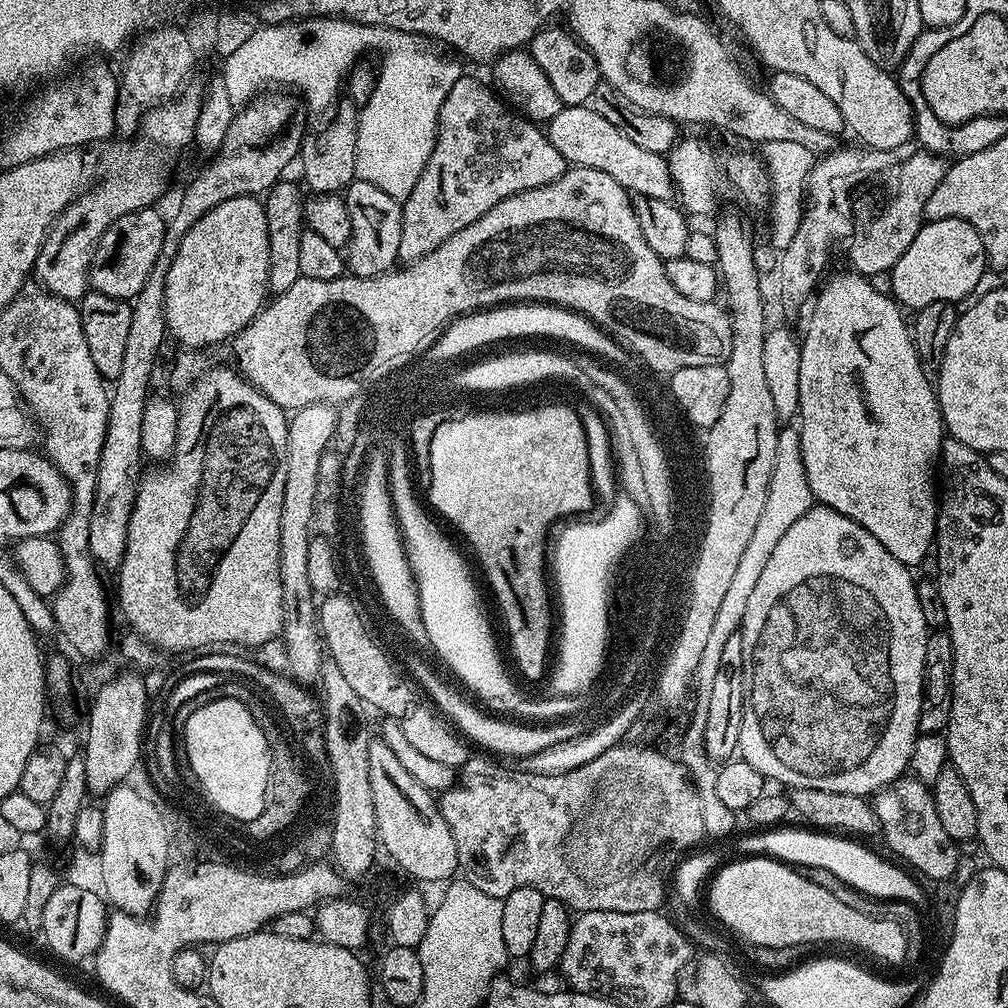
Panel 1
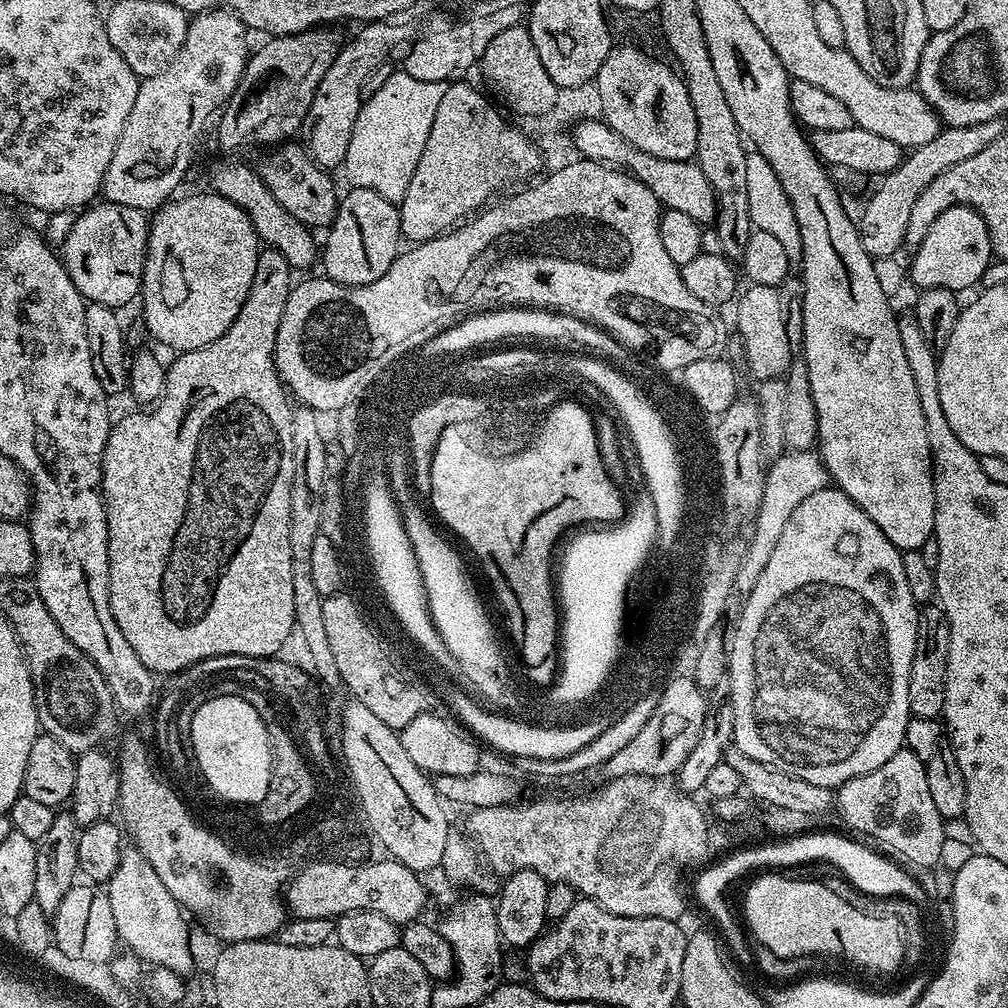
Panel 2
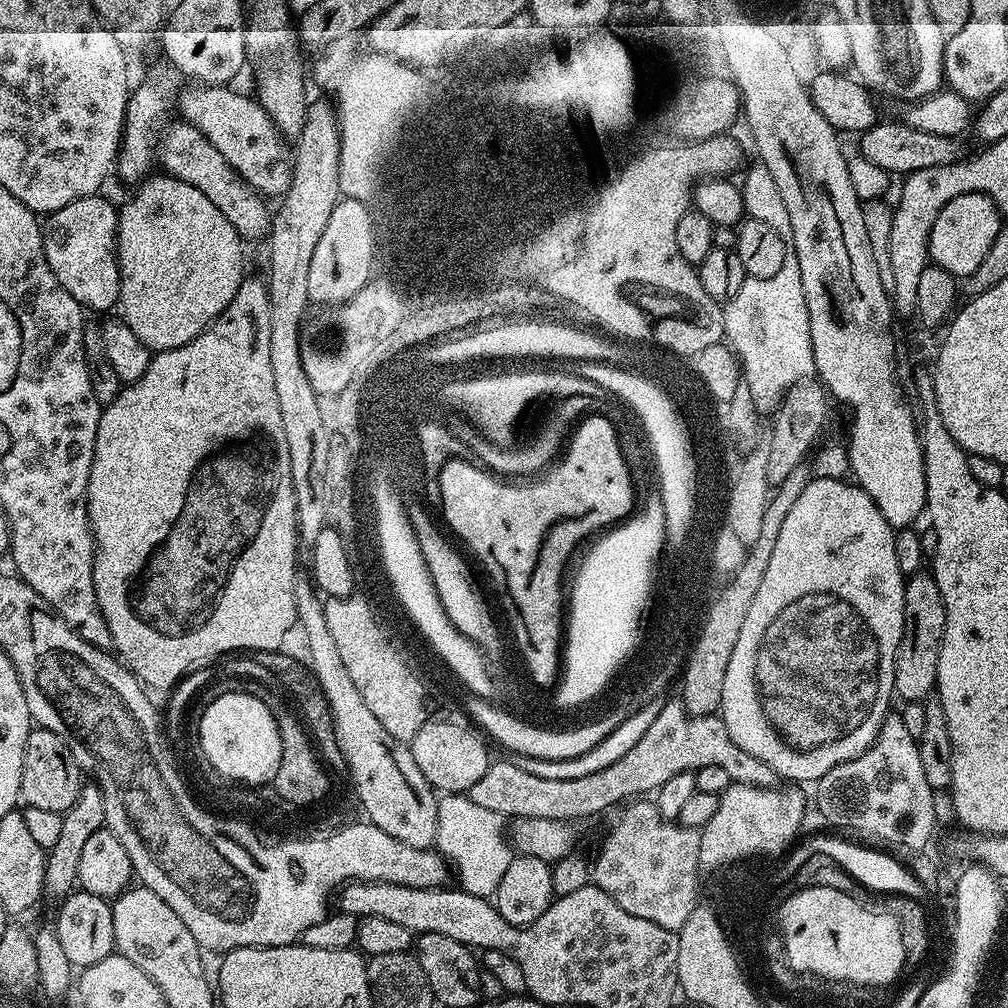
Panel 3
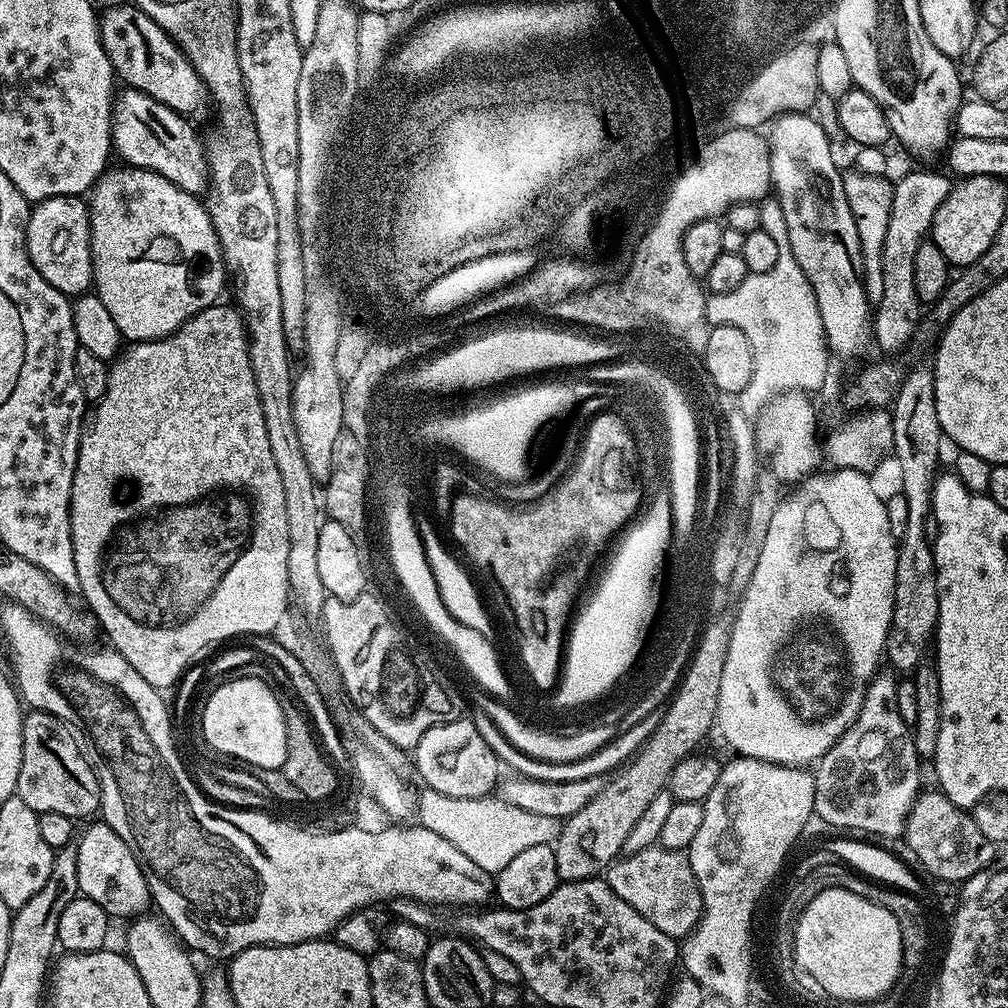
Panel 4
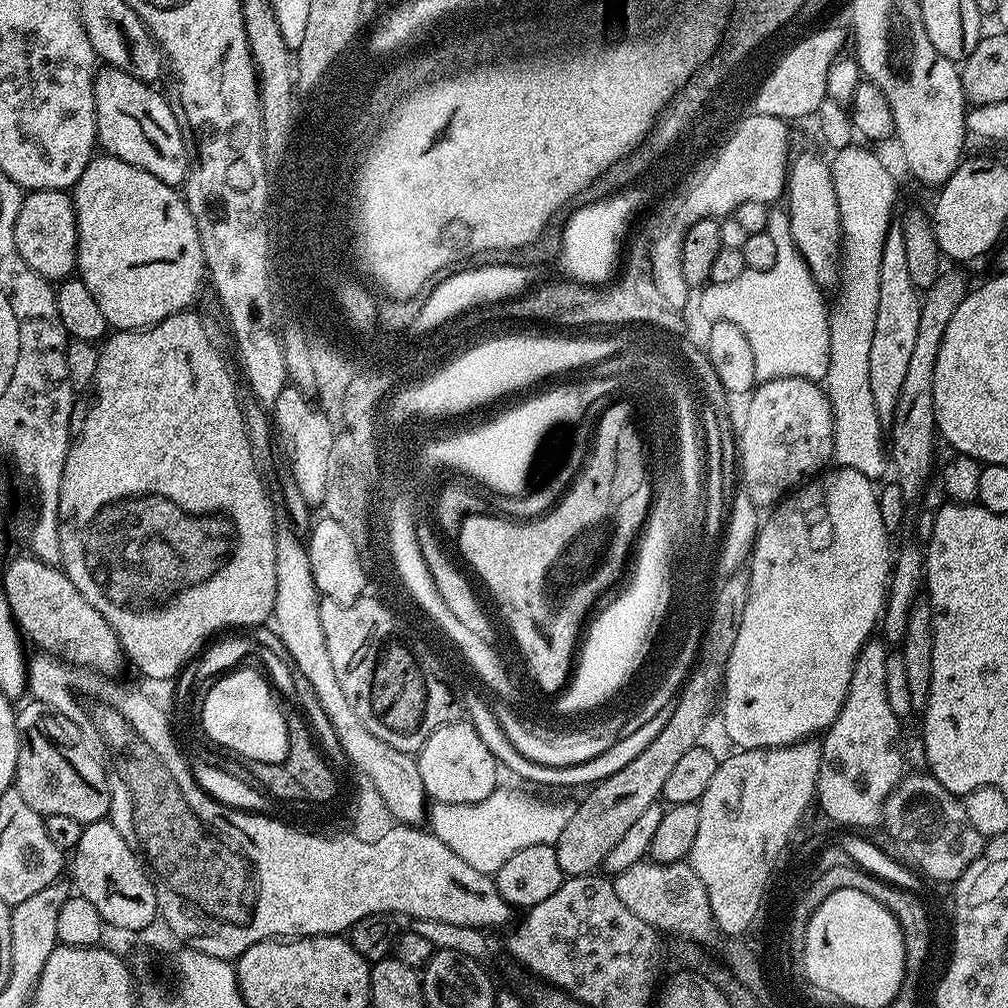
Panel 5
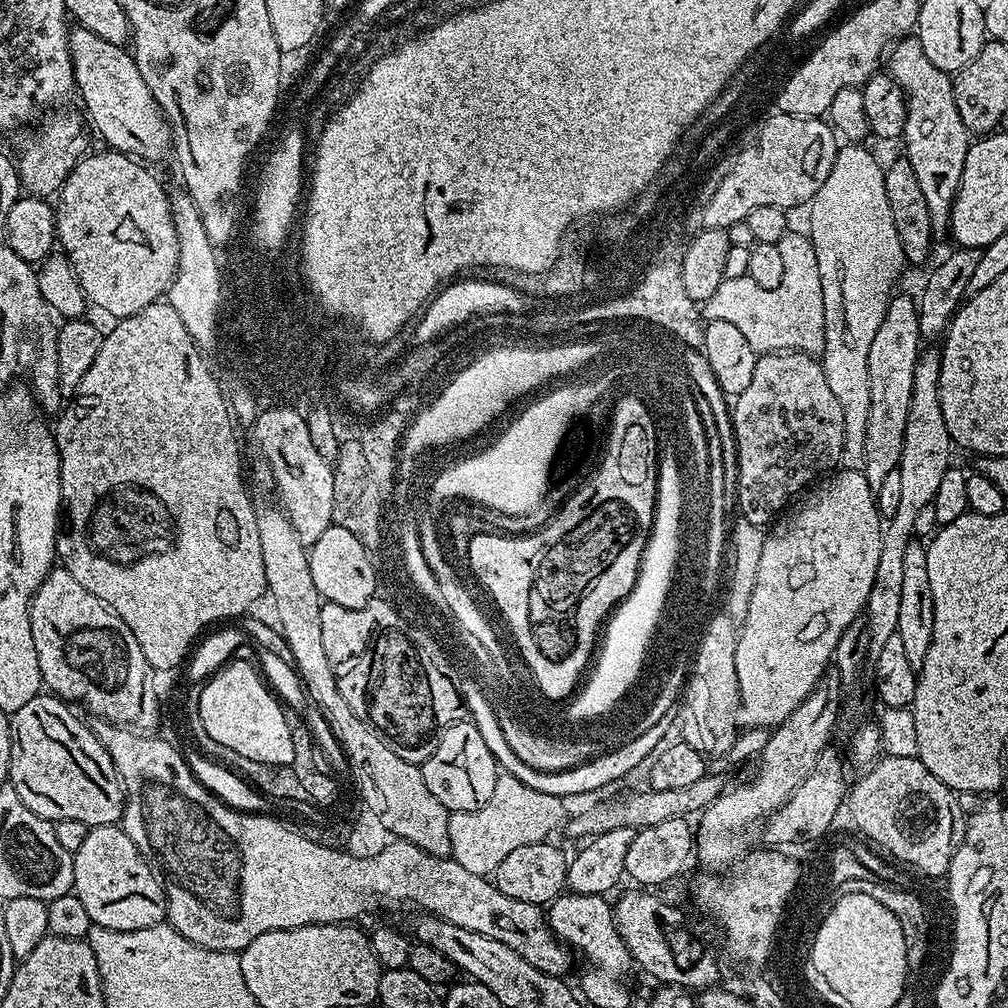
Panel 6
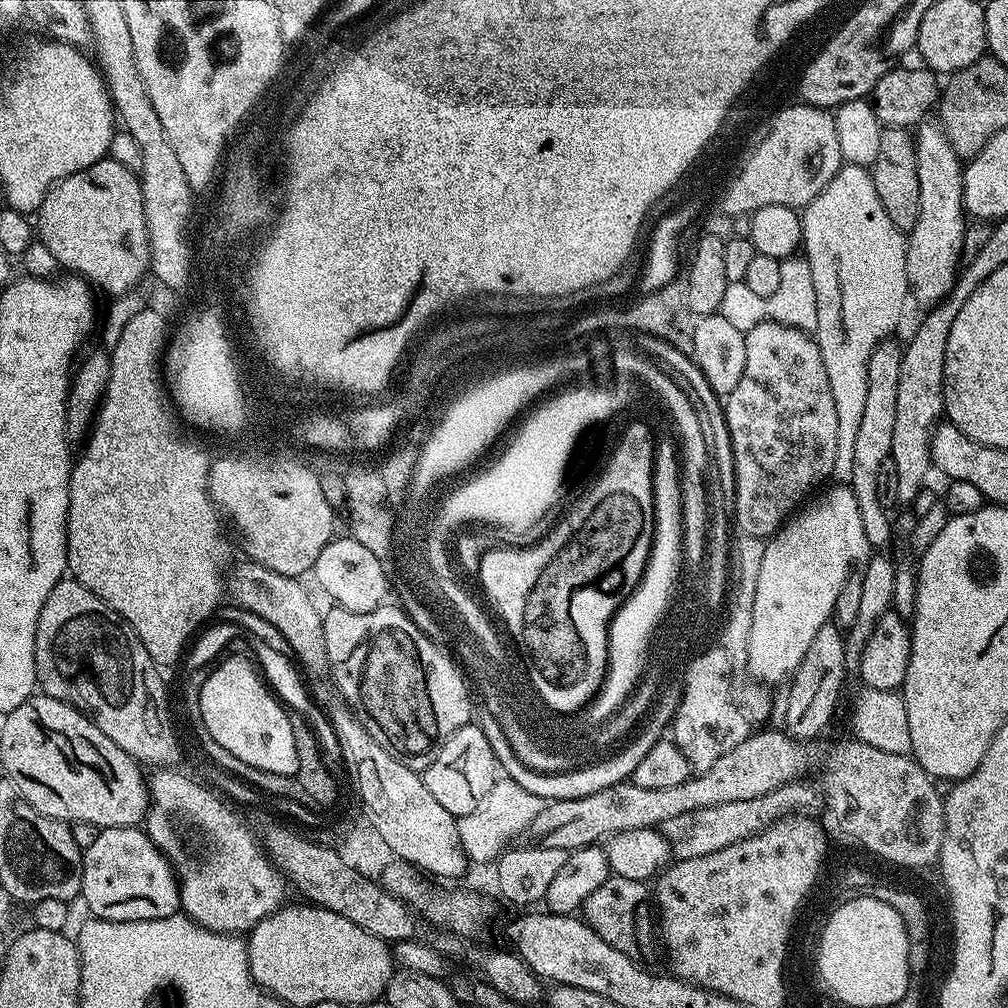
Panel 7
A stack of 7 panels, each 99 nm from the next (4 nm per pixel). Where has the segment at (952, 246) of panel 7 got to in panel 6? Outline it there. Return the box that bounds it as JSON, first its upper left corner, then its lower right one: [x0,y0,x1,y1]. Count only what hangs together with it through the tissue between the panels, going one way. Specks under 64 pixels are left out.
[886,38,970,233]

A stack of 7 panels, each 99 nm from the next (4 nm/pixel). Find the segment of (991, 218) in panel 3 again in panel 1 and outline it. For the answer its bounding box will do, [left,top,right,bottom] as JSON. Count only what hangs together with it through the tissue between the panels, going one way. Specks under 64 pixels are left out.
[892,218,987,310]

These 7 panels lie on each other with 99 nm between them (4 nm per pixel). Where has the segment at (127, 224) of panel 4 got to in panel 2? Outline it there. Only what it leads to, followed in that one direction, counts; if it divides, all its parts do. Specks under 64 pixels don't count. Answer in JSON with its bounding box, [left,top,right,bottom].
[139,190,262,354]

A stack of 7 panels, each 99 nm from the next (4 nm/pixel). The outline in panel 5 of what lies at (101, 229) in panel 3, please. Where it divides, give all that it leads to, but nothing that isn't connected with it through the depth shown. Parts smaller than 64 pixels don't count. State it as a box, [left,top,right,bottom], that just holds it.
[14,190,76,282]

